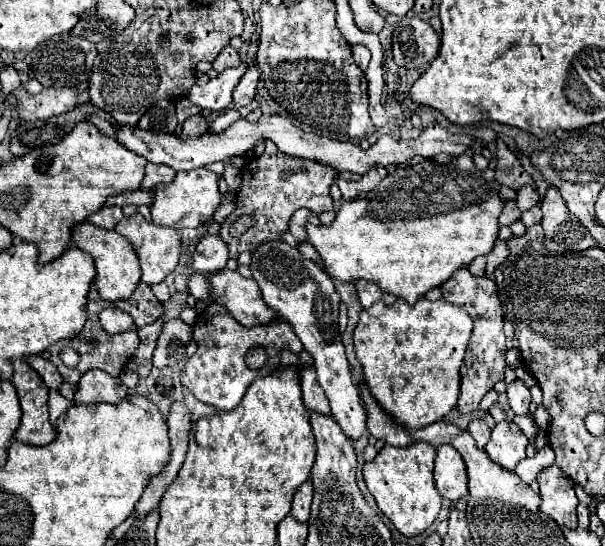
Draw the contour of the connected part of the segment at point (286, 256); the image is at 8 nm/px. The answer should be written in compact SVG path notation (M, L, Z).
M268 242L260 246L252 254L250 270L252 278L262 290L266 304L294 328L296 336L304 344L304 350L314 358L318 382L330 400L332 418L338 422L344 436L348 436L352 442L360 440L360 436L366 432L366 410L360 404L360 394L352 382L344 344L338 334L340 296L332 280L312 260L304 258L286 242Z

